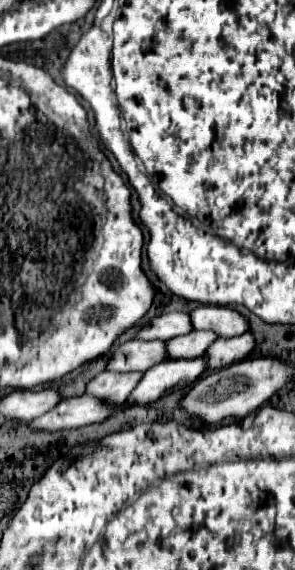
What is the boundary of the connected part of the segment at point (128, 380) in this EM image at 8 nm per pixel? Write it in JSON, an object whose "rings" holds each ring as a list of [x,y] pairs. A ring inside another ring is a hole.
{"rings":[[[106,370],[88,382],[86,392],[94,394],[98,398],[104,398],[106,402],[122,404],[130,396],[130,390],[134,390],[134,384],[138,384],[138,378],[142,378],[142,372],[138,372],[138,374],[110,374]]]}

